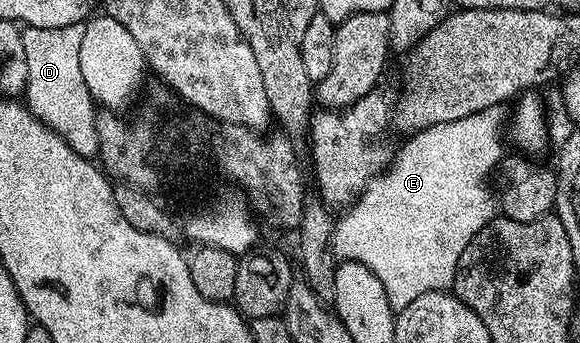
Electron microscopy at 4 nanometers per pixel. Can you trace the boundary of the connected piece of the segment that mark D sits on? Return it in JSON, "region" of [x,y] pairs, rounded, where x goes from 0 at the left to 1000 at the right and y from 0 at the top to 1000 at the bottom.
{"region":[[[147,67],[114,82],[74,85],[45,76],[36,93],[40,155],[47,155],[47,248],[41,297],[71,359],[79,359],[129,446],[159,466],[169,449],[174,414],[167,385],[169,315],[143,236],[136,201],[136,131],[143,120]]]}

